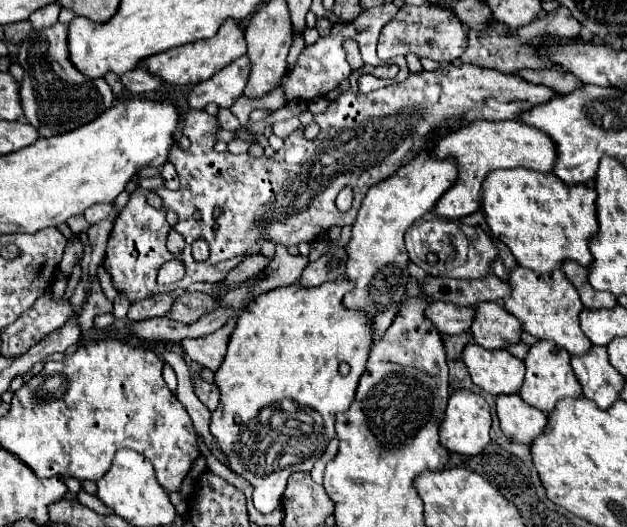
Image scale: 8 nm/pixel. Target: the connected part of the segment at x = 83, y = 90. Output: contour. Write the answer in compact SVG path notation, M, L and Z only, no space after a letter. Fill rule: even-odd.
M55 22L49 28L31 30L19 48L17 62L25 68L21 82L21 106L25 120L45 138L71 132L113 106L115 96L103 78L85 78L67 56L67 24Z

